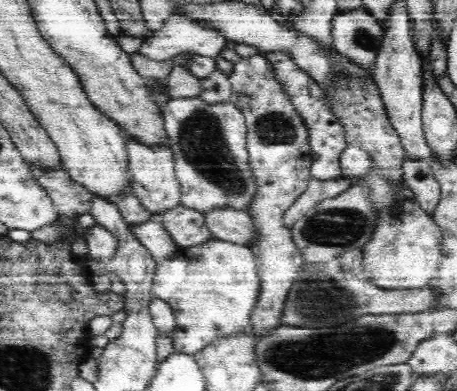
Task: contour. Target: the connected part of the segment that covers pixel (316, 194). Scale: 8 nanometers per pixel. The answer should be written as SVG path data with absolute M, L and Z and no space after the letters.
M314 176L308 184L306 191L294 201L286 213L283 224L291 228L294 223L302 219L312 207L329 198L337 197L340 193L348 190L348 179L340 177L332 182L321 182L318 176Z

